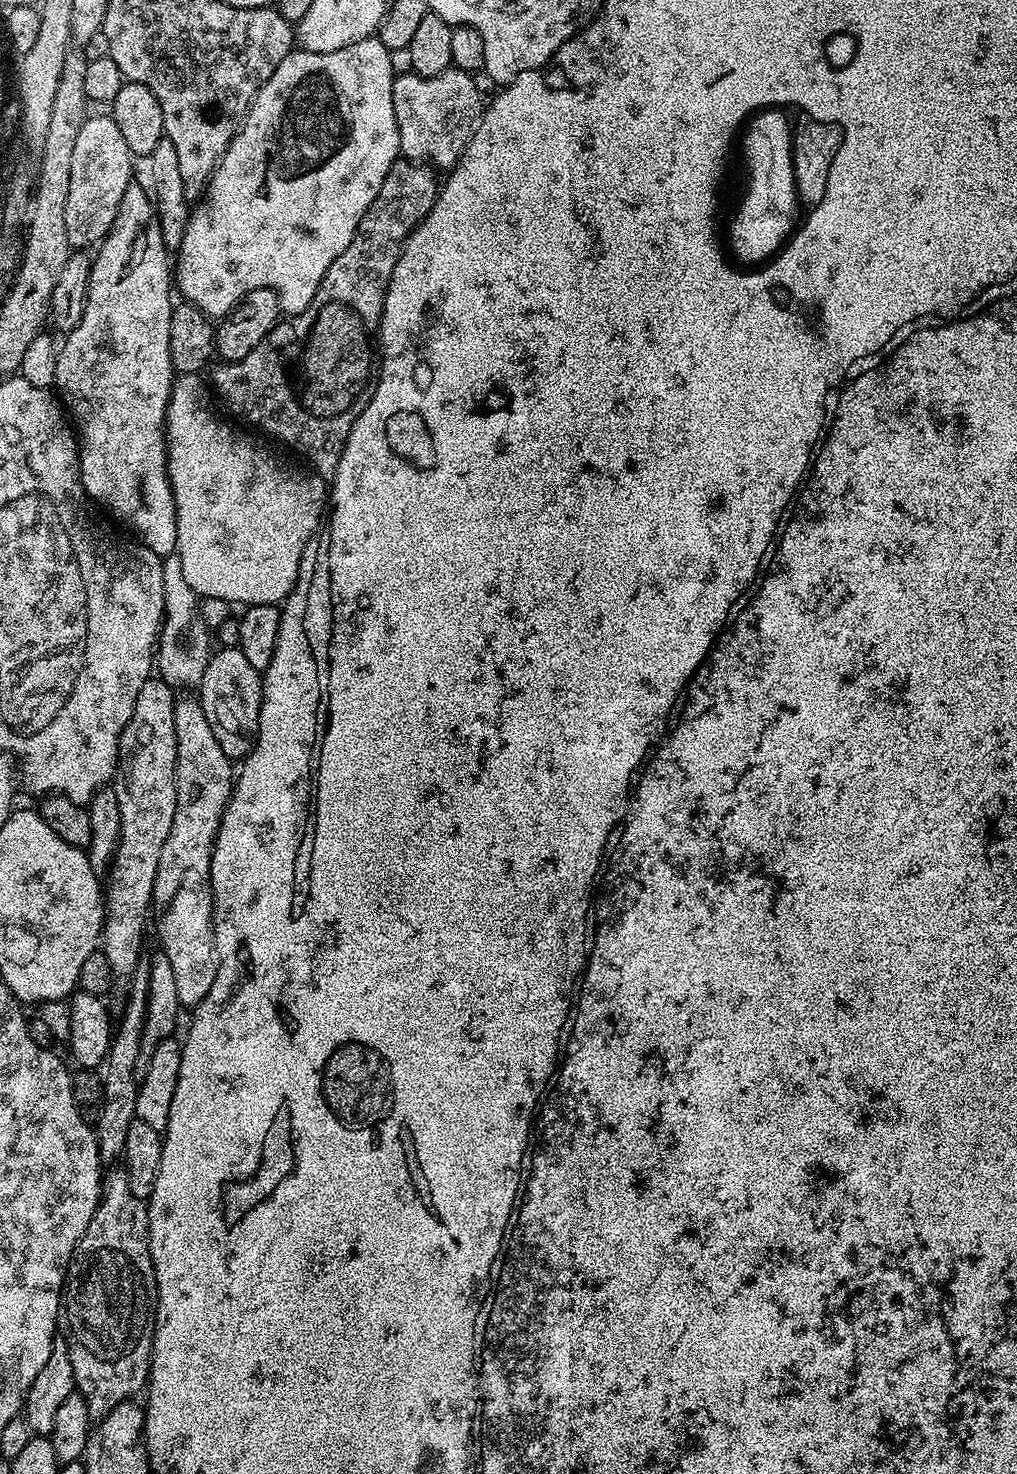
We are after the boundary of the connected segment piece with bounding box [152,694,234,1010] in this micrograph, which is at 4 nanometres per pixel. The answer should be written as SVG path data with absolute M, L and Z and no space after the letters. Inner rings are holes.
M192 694L179 697L174 706L174 738L176 739L176 801L174 802L174 822L166 843L162 845L162 858L158 858L158 874L154 878L152 912L154 913L154 932L160 939L159 947L170 958L174 970L174 982L178 998L185 1009L195 1009L197 1004L210 994L216 977L216 939L212 929L212 887L210 886L210 862L212 847L216 845L216 835L222 814L232 796L234 783L234 764L218 746L210 722L202 710L199 699Z

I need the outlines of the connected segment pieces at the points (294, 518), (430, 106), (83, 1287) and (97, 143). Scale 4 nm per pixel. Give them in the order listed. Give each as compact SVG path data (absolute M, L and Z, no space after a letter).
M180 374L172 381L172 396L168 399L168 409L166 410L166 418L164 419L164 434L167 441L168 451L168 477L172 483L172 494L174 496L174 502L176 503L176 525L178 526L178 538L176 539L176 551L175 555L179 556L182 562L182 578L186 578L186 582L190 582L190 586L196 591L197 597L210 597L210 598L222 598L229 601L232 606L247 606L250 604L274 604L279 605L285 600L287 596L292 592L292 587L296 585L296 579L298 578L298 570L300 569L300 563L302 562L302 554L306 550L306 546L313 543L314 537L317 535L318 529L322 524L322 517L326 512L326 480L323 475L316 474L312 476L300 477L296 472L284 472L284 468L275 460L272 456L267 456L262 449L256 448L256 444L252 440L247 440L244 436L239 436L214 409L208 405L208 392L210 396L210 388L207 383L204 384L200 381L201 377L196 374Z
M448 68L437 76L420 76L417 72L401 72L393 79L394 118L398 122L400 139L400 156L418 164L426 164L433 169L451 170L460 161L460 155L468 145L468 140L476 129L482 115L482 100L476 89L473 73L464 72L461 68Z
M113 1167L109 1172L112 1173L109 1176L107 1173L90 1226L86 1226L86 1234L78 1242L68 1264L58 1321L59 1331L66 1338L70 1366L74 1366L76 1391L86 1398L86 1406L96 1422L110 1414L114 1406L131 1401L135 1397L132 1395L147 1385L156 1329L156 1275L148 1245L148 1206L130 1190L128 1174L123 1167Z
M89 115L78 138L74 141L74 154L70 161L70 188L66 201L66 231L71 247L88 250L99 245L112 229L122 194L128 189L134 157L122 130L111 115Z

